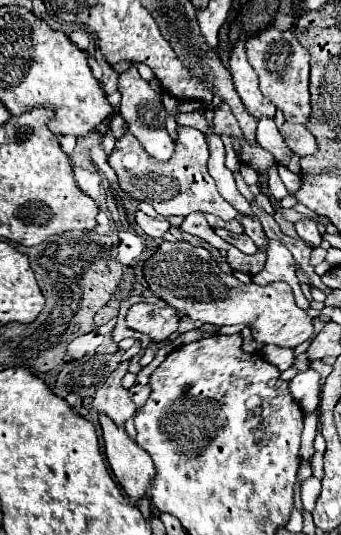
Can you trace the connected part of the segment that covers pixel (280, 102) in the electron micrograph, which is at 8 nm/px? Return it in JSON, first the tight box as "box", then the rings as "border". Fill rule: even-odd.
{"box":[246,27,310,125],"border":[[[274,27],[262,31],[256,37],[250,37],[246,43],[246,55],[260,79],[262,95],[274,103],[286,117],[288,123],[306,125],[310,119],[310,91],[308,91],[308,51],[298,43],[292,31],[278,31]]]}

